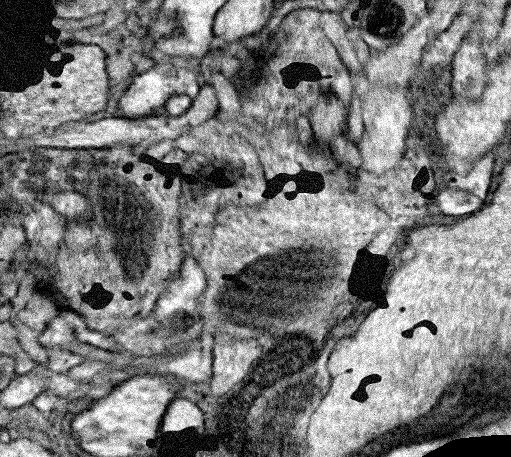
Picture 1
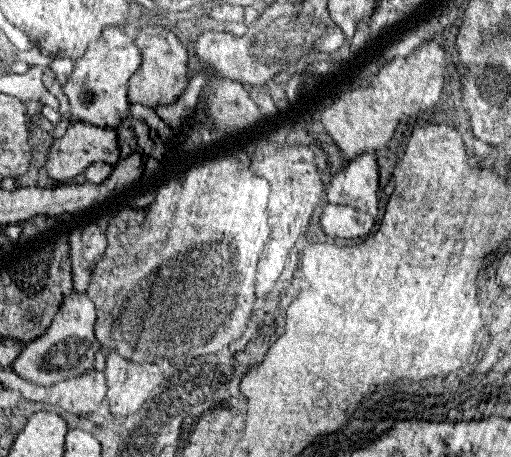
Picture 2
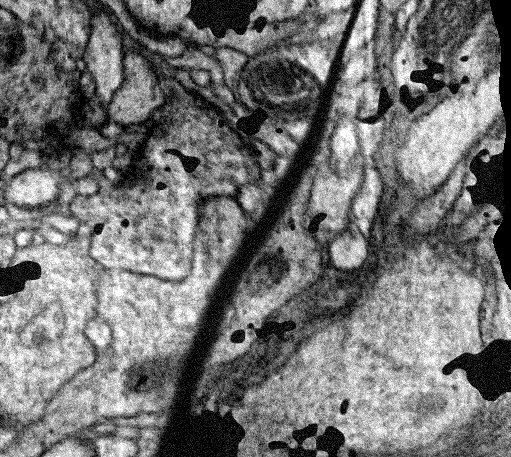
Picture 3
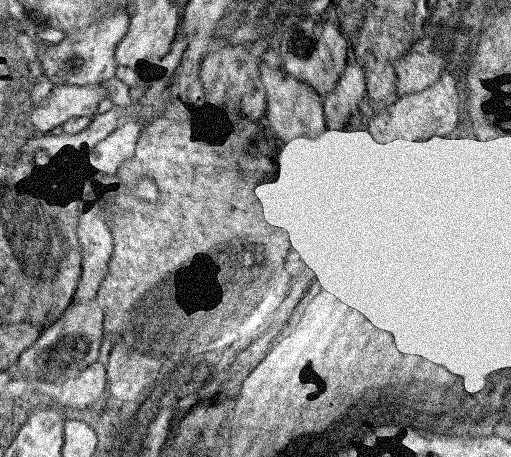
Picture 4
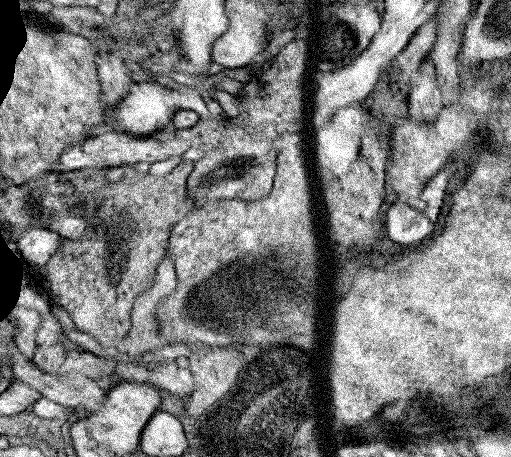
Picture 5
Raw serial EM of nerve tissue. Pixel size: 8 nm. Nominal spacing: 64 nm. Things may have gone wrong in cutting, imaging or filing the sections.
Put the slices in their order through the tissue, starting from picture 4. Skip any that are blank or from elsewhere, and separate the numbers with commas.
4, 2, 1, 5, 3

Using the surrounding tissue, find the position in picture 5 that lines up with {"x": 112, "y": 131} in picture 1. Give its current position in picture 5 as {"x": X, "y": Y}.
{"x": 114, "y": 148}

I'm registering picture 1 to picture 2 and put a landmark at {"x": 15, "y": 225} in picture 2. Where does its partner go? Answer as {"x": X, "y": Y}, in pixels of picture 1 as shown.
{"x": 90, "y": 149}

